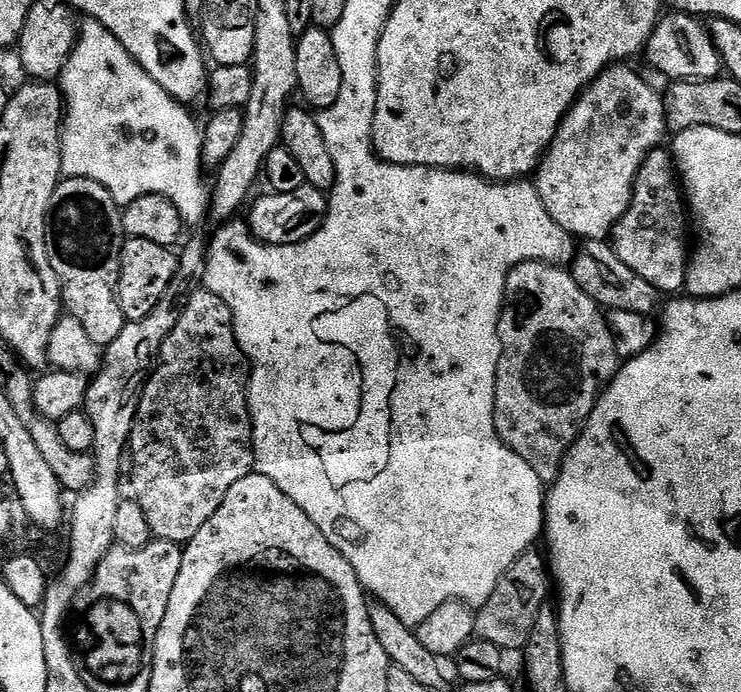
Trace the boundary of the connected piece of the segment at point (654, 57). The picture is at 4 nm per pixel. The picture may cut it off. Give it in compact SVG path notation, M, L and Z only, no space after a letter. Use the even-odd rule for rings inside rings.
M669 11L661 15L646 49L647 67L662 70L674 82L677 80L715 80L721 75L722 63L703 19L686 12Z

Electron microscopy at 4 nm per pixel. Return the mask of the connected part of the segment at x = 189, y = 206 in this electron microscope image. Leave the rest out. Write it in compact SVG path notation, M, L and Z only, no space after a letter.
M88 18L79 25L76 48L70 54L58 87L64 97L64 123L60 133L60 166L65 177L90 178L101 184L117 206L134 202L143 196L164 196L180 211L185 225L196 224L209 215L209 193L200 177L202 165L201 125L192 121L192 116L179 101L162 90L142 66L96 20Z

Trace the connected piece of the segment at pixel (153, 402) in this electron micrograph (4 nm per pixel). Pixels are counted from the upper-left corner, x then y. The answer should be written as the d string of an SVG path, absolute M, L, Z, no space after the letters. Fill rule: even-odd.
M193 291L183 301L181 317L174 330L170 330L160 359L139 393L132 436L128 439L130 460L132 456L131 495L142 508L153 537L181 546L214 518L214 510L222 506L226 490L254 470L246 372L240 369L242 353L232 325L230 306L226 306L218 294L199 291Z

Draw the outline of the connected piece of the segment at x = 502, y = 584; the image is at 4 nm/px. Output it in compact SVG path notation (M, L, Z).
M529 550L502 574L498 586L494 586L494 594L486 598L484 604L479 605L476 612L476 635L475 639L492 642L505 653L522 650L530 638L530 629L538 619L538 610L550 596L550 569L543 551Z

